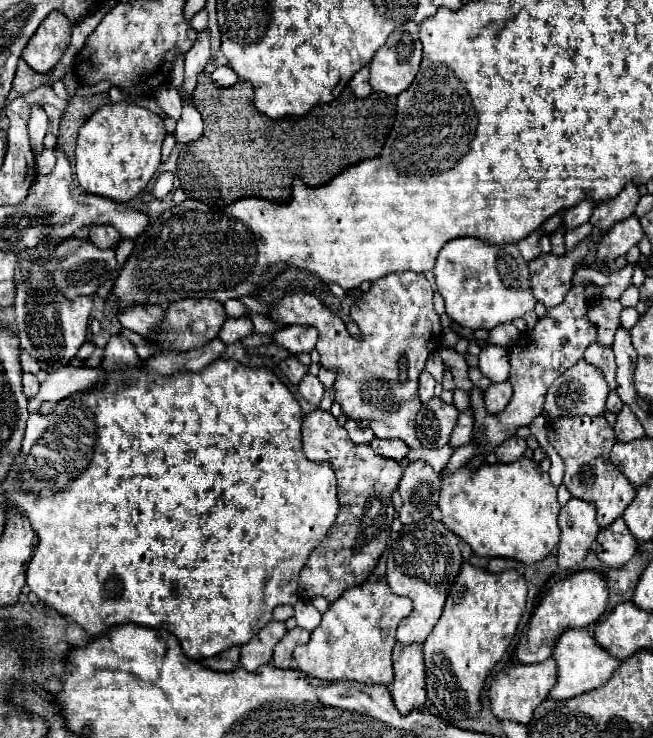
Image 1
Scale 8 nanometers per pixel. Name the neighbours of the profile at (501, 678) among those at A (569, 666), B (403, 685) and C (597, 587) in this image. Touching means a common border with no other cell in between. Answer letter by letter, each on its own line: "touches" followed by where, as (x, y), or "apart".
A: touches (556, 675)
B: apart
C: touches (532, 663)

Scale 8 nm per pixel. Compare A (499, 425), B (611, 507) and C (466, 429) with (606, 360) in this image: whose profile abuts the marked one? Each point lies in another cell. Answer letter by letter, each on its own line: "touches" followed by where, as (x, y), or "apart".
A: touches (587, 348)
B: apart
C: apart

